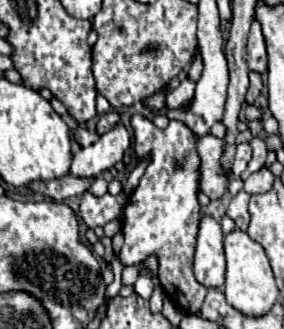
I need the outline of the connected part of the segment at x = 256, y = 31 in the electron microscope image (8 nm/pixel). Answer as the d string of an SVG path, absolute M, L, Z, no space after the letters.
M254 18L252 28L250 28L250 36L248 36L248 56L246 62L250 66L250 70L266 74L266 64L268 64L268 54L266 54L266 44L264 44L264 36L262 36L262 28L260 22Z

